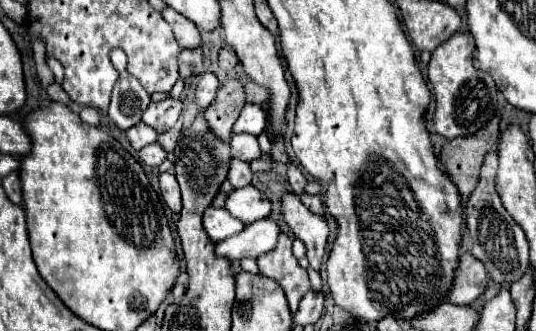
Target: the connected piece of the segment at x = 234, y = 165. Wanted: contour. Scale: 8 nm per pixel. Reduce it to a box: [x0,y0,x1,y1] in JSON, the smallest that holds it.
[229,159,253,189]

